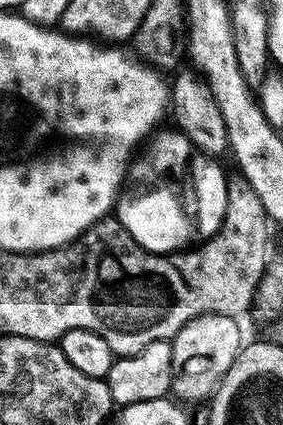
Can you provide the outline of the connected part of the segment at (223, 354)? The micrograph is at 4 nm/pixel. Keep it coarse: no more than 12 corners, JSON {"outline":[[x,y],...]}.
{"outline":[[202,315],[170,340],[170,394],[210,400],[244,346],[238,318]]}

